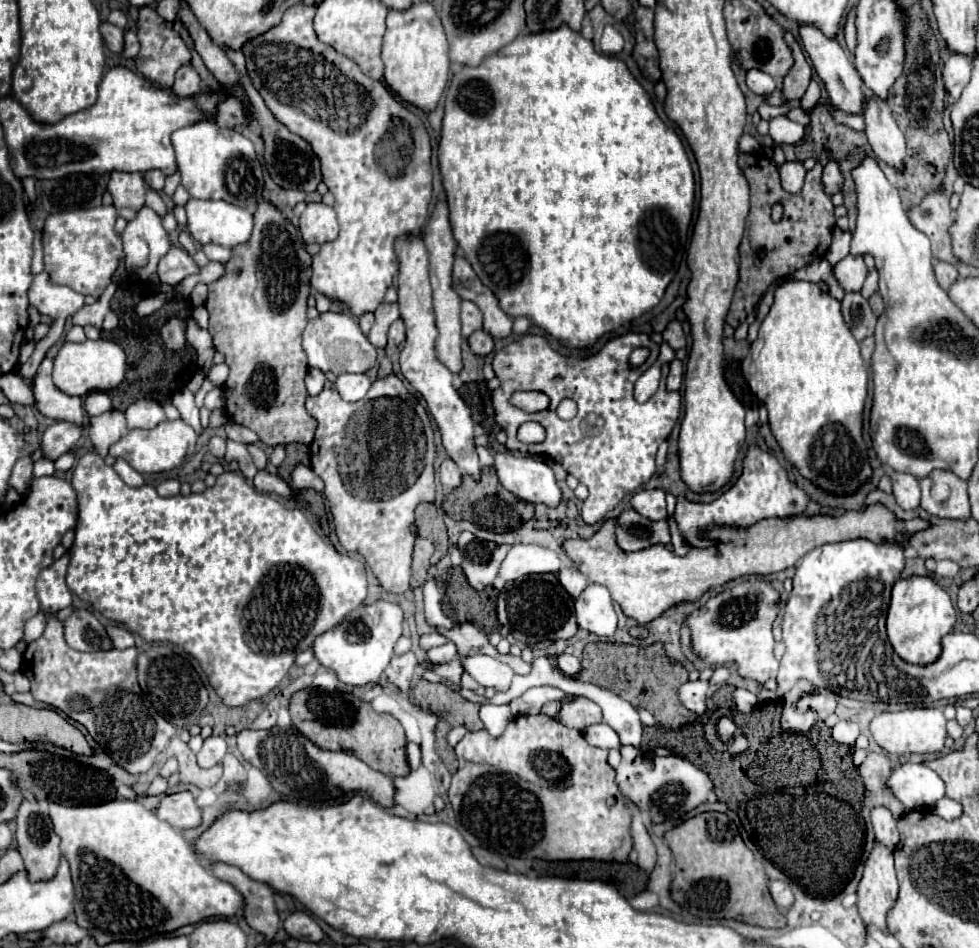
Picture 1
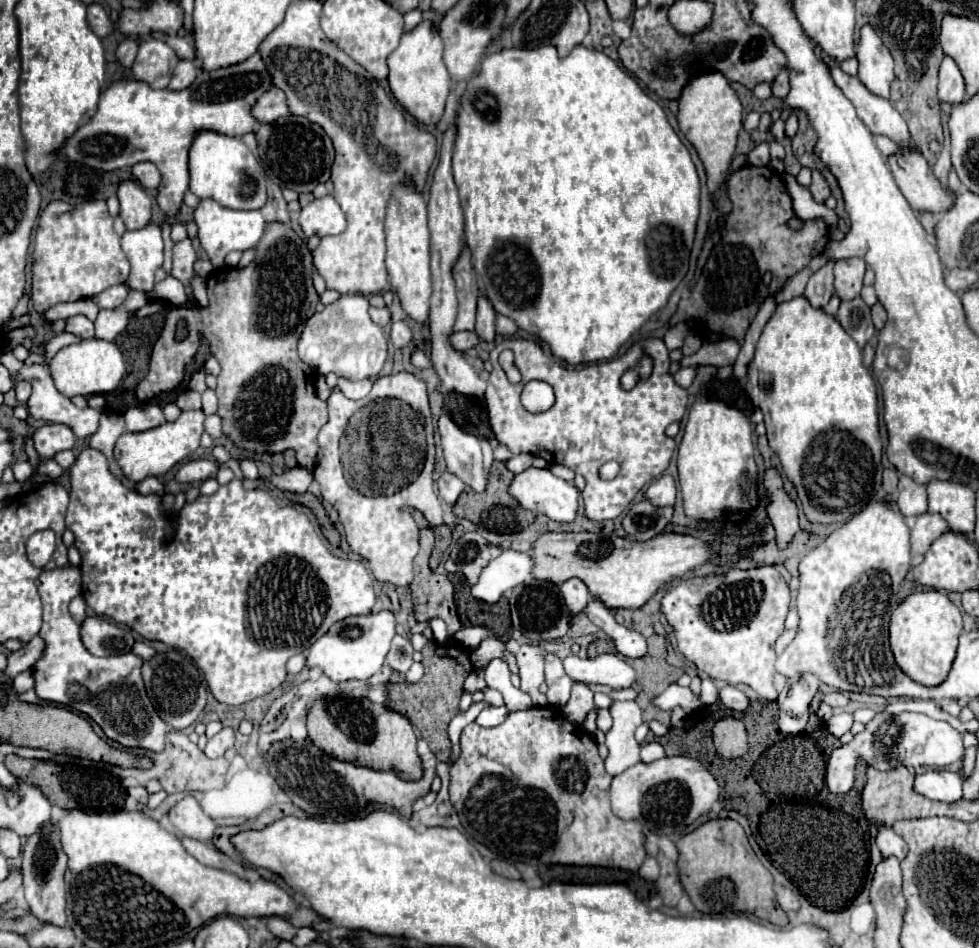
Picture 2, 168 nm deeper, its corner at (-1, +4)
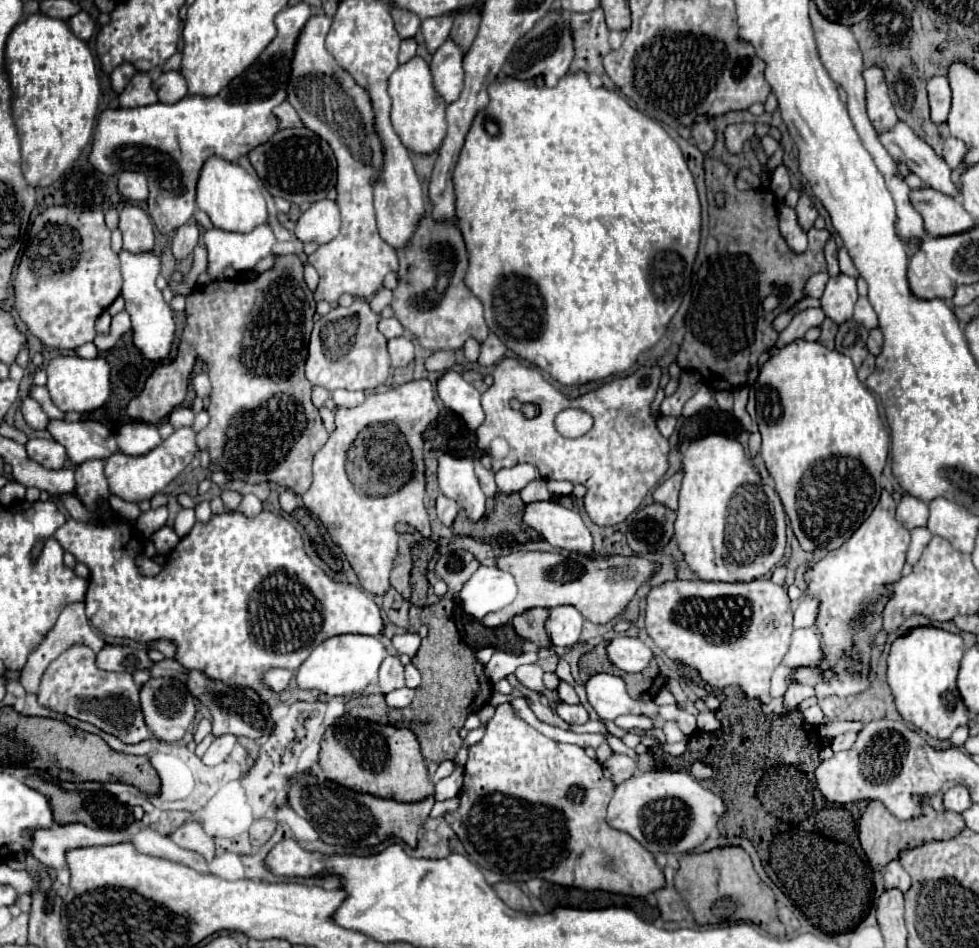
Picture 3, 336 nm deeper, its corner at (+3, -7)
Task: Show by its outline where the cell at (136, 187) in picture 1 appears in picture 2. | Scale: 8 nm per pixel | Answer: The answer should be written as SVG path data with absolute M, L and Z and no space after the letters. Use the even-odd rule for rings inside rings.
M126 181L118 187L118 199L120 199L120 217L128 231L142 229L152 219L152 201L146 195L146 191L134 183Z

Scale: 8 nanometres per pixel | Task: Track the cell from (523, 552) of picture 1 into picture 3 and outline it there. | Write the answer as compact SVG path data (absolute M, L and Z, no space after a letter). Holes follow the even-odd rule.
M480 566L460 590L462 608L482 620L488 612L502 610L516 598L516 582L510 572L498 566Z

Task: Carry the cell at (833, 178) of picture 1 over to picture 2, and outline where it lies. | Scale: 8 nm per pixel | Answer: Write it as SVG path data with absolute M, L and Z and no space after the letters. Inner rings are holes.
M812 171L812 185L810 185L810 193L814 197L814 201L824 203L830 197L830 187L824 181L824 177L820 175L820 171Z

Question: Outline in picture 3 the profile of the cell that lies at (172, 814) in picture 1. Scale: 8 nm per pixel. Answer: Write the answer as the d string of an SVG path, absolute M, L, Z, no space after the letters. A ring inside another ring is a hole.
M198 822L182 824L176 832L170 834L170 838L182 848L202 854L206 858L206 862L210 862L214 858L214 840L202 830L202 826Z

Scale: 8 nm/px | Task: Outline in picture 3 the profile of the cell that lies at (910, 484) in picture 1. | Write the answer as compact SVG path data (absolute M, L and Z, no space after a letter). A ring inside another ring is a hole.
M902 494L902 500L900 500L898 510L896 510L896 518L908 530L918 528L918 526L926 526L926 522L928 522L928 504L914 498L914 496L910 496L910 494Z

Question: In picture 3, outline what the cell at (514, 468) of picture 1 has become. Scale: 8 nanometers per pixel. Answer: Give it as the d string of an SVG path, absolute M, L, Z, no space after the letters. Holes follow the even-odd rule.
M540 500L528 502L522 516L524 524L542 534L552 546L592 554L592 536L578 512L554 500Z

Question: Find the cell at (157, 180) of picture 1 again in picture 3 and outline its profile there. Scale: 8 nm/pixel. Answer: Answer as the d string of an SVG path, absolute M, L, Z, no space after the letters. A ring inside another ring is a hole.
M122 172L118 178L118 190L128 200L148 200L148 180L142 172Z

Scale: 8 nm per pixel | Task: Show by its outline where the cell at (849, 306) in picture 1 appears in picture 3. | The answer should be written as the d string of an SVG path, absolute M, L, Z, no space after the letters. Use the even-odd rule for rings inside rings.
M848 320L848 322L838 326L836 350L850 356L854 360L854 366L858 368L868 354L866 338L868 338L868 330L862 324L858 324L854 320Z

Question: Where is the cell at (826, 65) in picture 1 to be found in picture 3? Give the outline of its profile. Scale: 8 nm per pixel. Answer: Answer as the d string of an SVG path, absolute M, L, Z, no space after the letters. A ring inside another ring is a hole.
M898 122L892 130L878 132L880 144L890 152L896 164L906 164L922 182L938 192L956 196L958 188L950 180L948 164L936 156L936 152L920 140L912 128L904 122Z

